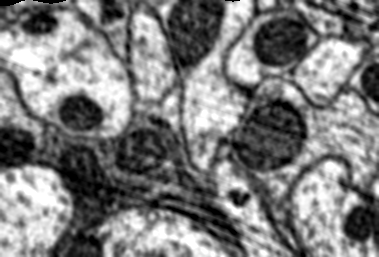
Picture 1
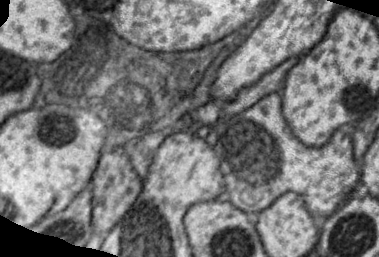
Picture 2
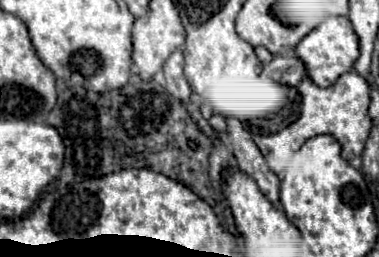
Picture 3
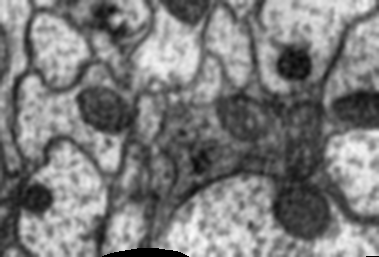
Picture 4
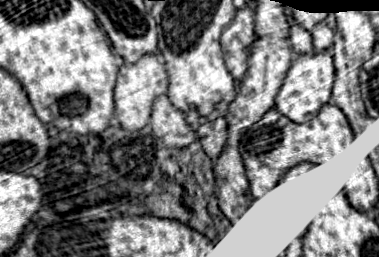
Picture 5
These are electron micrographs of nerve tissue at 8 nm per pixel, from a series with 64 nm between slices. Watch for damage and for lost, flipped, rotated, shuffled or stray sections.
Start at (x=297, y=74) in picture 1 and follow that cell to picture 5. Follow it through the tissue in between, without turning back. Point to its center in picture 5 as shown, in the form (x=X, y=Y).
(x=308, y=87)

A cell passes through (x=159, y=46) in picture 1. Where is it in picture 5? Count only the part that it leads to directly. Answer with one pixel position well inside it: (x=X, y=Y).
(x=140, y=82)

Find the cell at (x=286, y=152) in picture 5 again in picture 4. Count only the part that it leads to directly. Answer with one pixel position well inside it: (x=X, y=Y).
(x=96, y=113)

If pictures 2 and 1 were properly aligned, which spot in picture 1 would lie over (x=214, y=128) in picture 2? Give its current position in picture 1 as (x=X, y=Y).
(x=228, y=152)

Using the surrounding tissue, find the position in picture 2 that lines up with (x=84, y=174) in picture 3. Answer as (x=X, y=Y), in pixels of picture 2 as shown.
(x=94, y=24)

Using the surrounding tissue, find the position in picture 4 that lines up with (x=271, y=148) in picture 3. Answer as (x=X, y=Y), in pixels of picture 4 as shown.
(x=111, y=147)

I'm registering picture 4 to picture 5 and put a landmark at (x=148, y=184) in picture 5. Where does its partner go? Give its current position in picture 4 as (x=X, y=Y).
(x=236, y=146)

